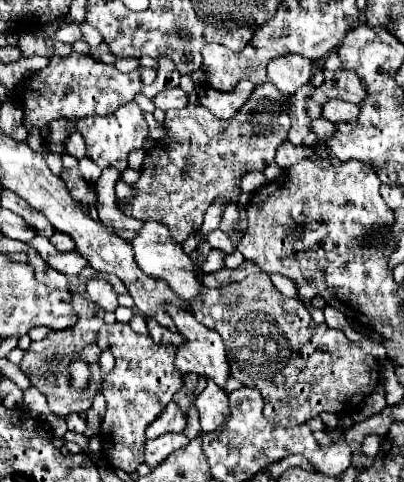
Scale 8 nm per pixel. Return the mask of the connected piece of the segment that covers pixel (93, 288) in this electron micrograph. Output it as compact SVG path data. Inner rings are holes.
M91 279L87 283L87 293L105 311L115 311L117 309L117 293L115 293L115 289L107 281Z

